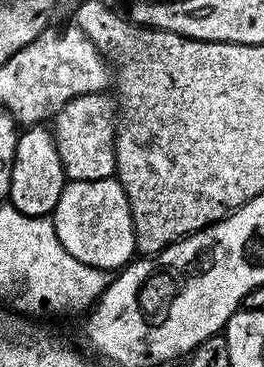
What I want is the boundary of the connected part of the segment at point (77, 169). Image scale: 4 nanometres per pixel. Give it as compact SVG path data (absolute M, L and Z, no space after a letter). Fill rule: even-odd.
M93 92L65 104L52 120L52 131L67 181L96 182L115 175L120 108L113 95Z

